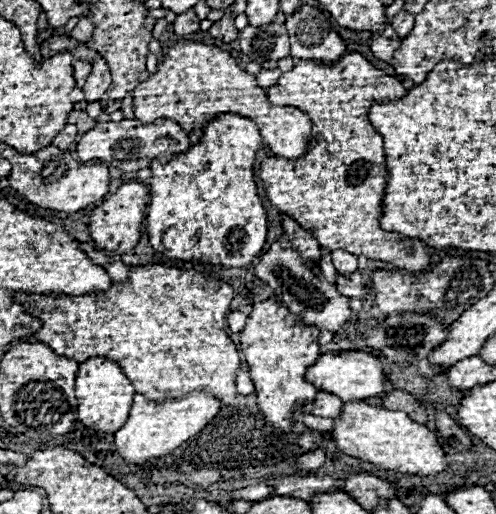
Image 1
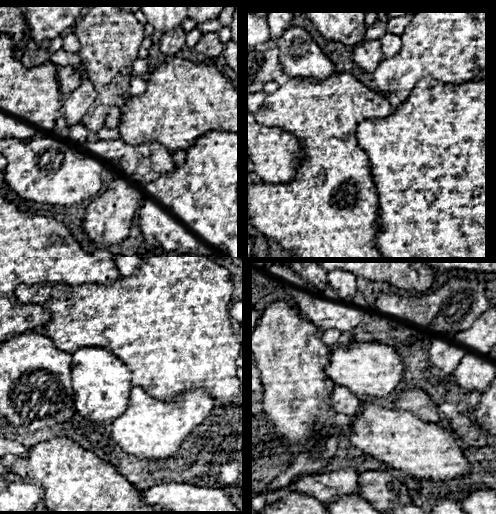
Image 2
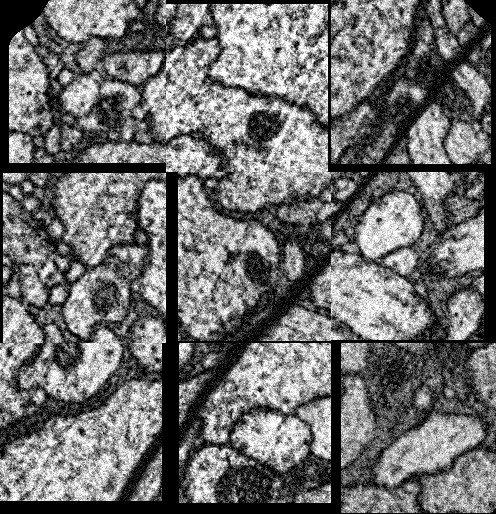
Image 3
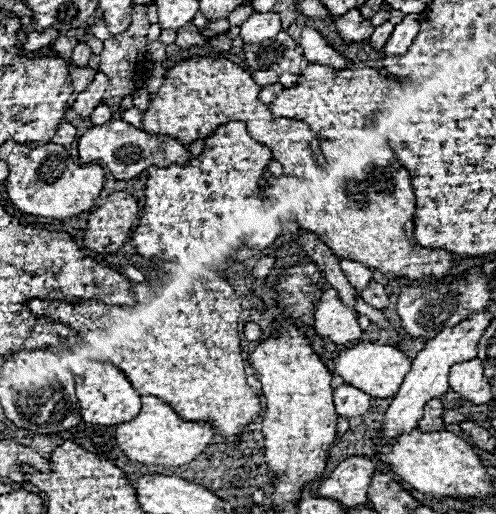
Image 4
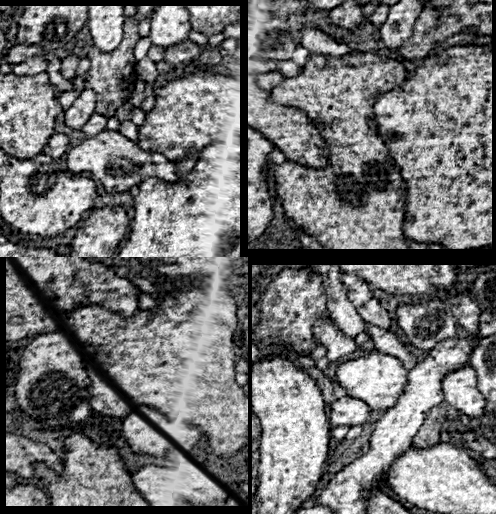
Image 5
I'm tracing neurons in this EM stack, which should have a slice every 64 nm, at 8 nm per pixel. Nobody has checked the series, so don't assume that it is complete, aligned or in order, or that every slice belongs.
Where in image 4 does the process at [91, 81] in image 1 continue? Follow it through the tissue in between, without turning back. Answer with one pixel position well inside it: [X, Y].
[91, 97]

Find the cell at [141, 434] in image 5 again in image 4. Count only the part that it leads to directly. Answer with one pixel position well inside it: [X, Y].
[158, 437]

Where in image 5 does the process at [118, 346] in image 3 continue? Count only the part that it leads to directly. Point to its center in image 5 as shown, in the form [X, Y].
[35, 195]

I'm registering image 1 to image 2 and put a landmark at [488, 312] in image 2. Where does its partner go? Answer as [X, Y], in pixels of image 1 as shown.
[491, 293]

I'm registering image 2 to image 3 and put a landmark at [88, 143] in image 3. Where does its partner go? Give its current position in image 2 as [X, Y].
[217, 66]

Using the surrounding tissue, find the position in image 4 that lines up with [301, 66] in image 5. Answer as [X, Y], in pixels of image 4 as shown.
[304, 80]

